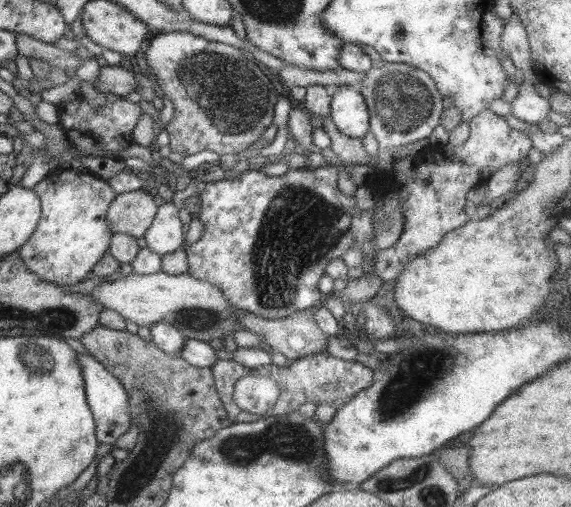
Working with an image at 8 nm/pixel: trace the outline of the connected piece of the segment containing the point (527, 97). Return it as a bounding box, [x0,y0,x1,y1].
[510,83,550,124]

